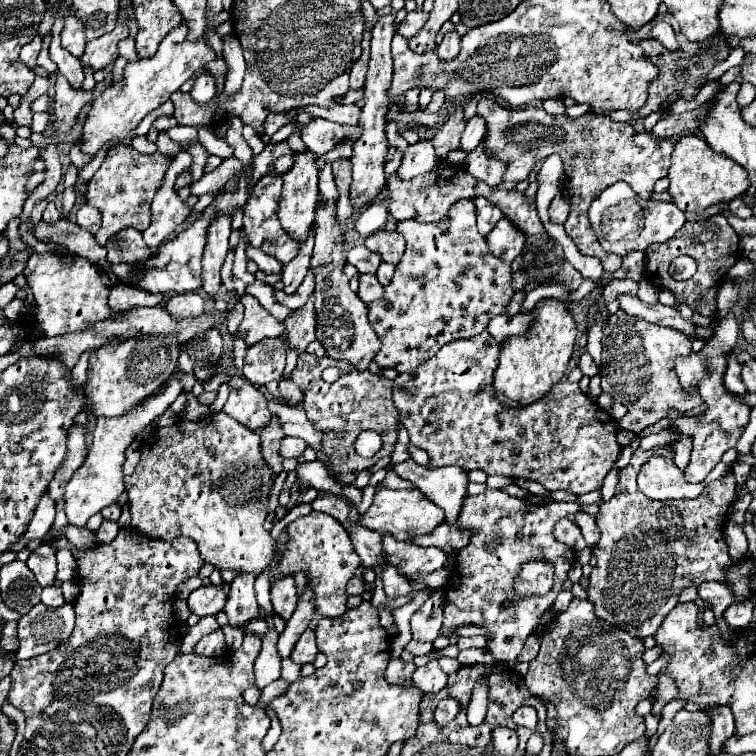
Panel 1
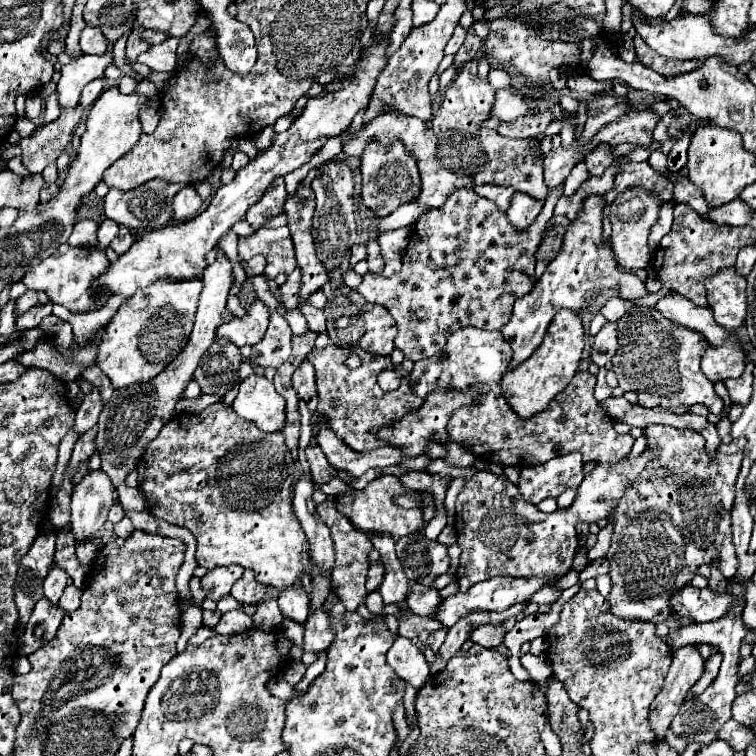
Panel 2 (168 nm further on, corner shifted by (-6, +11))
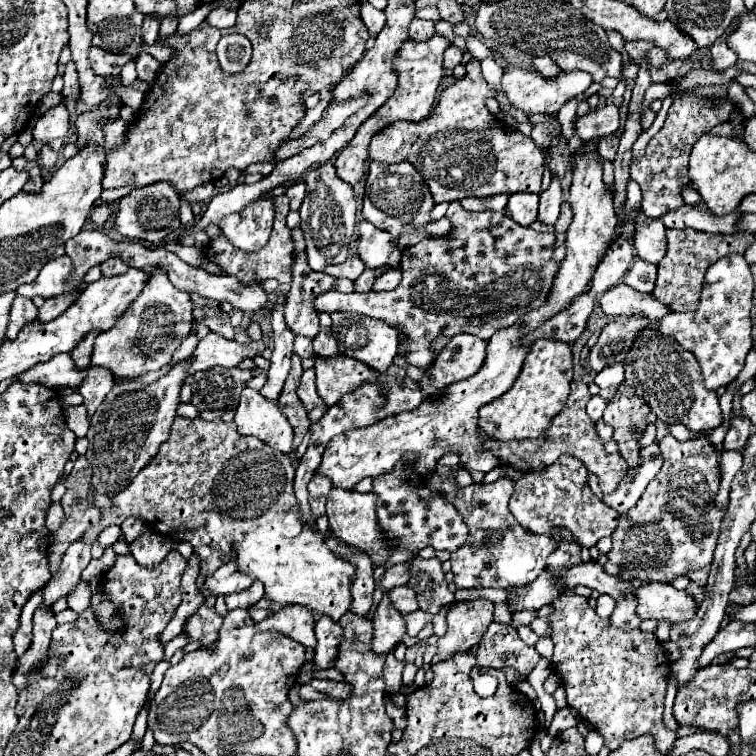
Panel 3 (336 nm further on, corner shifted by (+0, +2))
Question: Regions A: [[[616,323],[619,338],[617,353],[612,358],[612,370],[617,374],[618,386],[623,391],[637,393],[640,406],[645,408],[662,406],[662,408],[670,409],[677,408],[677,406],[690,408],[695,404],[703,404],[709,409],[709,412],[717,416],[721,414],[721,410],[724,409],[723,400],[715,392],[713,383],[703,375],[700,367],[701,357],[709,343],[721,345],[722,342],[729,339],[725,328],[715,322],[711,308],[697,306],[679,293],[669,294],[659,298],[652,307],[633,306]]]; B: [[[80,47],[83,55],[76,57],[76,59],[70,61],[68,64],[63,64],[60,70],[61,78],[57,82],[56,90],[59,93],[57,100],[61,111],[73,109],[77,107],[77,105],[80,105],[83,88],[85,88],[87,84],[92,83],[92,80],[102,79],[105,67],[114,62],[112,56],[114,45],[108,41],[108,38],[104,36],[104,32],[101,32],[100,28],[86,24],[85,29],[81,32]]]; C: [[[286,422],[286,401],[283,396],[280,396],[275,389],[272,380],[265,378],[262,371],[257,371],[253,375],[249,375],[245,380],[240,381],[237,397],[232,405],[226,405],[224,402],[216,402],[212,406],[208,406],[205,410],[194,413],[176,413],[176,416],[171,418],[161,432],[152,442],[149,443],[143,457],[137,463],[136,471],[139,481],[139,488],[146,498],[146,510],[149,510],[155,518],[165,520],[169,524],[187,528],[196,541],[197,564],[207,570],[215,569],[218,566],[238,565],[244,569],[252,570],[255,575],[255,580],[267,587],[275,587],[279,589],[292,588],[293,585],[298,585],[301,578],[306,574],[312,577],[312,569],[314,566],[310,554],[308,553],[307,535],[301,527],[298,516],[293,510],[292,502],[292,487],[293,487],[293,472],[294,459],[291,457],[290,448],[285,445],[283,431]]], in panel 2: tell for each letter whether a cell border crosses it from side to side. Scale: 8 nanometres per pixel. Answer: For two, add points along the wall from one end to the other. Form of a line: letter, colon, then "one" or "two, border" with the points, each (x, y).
A: two, border (651, 307), (662, 313), (672, 322), (698, 331), (709, 342)
B: two, border (111, 42), (101, 54), (83, 54)
C: two, border (232, 405), (232, 409), (238, 415), (252, 421), (264, 431), (280, 432)

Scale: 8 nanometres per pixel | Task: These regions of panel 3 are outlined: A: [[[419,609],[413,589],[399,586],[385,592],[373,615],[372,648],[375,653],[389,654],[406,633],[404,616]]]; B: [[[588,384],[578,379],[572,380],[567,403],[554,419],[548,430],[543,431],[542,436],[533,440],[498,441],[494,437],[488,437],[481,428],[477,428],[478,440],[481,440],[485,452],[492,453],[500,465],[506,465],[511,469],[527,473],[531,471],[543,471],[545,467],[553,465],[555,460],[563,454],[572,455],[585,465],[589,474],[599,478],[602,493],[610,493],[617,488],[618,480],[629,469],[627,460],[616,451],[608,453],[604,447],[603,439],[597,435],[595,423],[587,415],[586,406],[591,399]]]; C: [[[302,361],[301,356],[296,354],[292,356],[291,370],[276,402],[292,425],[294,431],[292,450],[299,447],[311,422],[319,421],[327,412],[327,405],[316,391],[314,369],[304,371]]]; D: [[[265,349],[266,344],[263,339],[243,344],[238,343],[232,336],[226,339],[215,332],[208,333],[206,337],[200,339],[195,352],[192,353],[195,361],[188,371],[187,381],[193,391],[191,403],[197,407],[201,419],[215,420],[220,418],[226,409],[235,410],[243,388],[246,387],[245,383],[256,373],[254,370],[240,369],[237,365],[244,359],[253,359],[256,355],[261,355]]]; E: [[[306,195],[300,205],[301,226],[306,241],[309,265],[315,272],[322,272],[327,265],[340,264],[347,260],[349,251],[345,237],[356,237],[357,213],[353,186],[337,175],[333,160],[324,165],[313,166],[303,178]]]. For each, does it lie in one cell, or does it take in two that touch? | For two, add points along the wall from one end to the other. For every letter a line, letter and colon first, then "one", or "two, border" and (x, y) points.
A: two, border (388, 592), (390, 602), (403, 616)
B: one
C: two, border (303, 370), (295, 392), (311, 421)
D: two, border (236, 367), (212, 366), (204, 370), (197, 370), (189, 377)
E: one

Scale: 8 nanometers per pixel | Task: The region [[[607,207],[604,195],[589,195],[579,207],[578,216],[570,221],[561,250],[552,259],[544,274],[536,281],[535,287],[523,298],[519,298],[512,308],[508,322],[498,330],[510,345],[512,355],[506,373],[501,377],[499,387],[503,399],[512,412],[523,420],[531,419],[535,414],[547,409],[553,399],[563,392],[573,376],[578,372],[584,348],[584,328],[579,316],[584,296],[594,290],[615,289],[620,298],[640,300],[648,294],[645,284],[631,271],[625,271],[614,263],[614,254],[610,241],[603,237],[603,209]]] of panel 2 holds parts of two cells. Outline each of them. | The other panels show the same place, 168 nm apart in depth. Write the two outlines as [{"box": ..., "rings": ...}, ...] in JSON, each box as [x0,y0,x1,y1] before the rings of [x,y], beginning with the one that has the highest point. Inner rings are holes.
[{"box":[498,195,648,372],"rings":[[[589,195],[579,207],[578,216],[570,221],[561,250],[552,259],[544,274],[536,281],[535,287],[523,298],[519,298],[512,308],[508,322],[498,330],[510,345],[512,355],[506,372],[523,364],[533,355],[535,349],[549,328],[549,324],[559,310],[572,310],[579,315],[584,296],[594,290],[615,289],[620,298],[640,300],[648,294],[645,284],[631,271],[625,271],[614,263],[614,254],[610,241],[603,237],[603,209],[607,207],[604,195]]]},{"box":[499,309,584,420],"rings":[[[562,309],[555,314],[549,324],[541,345],[523,364],[501,377],[499,387],[503,399],[509,404],[512,412],[523,420],[531,419],[535,414],[547,409],[553,399],[563,392],[573,376],[578,372],[584,348],[584,328],[579,315],[572,310]]]}]

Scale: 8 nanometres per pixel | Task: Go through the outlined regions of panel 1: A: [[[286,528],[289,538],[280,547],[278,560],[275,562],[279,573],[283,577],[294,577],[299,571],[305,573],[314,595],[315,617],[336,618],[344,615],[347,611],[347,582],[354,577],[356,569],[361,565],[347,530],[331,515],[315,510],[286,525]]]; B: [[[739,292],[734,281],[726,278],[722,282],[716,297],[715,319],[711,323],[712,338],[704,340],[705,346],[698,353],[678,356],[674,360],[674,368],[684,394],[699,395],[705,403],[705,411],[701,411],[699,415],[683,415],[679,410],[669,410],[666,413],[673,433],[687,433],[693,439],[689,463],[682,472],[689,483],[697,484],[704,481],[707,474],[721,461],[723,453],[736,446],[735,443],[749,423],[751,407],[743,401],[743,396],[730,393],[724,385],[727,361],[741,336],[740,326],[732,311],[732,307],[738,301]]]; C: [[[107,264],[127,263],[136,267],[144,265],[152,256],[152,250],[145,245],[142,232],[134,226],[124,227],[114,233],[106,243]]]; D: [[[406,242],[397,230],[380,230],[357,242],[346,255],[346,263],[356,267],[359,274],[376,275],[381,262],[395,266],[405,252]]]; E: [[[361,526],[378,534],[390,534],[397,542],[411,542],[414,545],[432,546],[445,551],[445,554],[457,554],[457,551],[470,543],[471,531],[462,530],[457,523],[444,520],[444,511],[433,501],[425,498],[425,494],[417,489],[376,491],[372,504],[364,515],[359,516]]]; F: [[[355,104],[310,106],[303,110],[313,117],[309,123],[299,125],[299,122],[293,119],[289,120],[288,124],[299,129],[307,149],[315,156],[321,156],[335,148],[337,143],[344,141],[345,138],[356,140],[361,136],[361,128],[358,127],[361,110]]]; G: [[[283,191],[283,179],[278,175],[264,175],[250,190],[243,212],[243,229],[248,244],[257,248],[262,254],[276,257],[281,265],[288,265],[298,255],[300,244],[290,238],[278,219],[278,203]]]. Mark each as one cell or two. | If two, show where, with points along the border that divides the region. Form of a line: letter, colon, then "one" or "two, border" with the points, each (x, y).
A: one
B: one
C: one
D: two, border (362, 243), (376, 252), (382, 261)
E: two, border (443, 520), (430, 532), (417, 534), (408, 541)
F: two, border (313, 118), (327, 118), (338, 124), (357, 124)
G: one

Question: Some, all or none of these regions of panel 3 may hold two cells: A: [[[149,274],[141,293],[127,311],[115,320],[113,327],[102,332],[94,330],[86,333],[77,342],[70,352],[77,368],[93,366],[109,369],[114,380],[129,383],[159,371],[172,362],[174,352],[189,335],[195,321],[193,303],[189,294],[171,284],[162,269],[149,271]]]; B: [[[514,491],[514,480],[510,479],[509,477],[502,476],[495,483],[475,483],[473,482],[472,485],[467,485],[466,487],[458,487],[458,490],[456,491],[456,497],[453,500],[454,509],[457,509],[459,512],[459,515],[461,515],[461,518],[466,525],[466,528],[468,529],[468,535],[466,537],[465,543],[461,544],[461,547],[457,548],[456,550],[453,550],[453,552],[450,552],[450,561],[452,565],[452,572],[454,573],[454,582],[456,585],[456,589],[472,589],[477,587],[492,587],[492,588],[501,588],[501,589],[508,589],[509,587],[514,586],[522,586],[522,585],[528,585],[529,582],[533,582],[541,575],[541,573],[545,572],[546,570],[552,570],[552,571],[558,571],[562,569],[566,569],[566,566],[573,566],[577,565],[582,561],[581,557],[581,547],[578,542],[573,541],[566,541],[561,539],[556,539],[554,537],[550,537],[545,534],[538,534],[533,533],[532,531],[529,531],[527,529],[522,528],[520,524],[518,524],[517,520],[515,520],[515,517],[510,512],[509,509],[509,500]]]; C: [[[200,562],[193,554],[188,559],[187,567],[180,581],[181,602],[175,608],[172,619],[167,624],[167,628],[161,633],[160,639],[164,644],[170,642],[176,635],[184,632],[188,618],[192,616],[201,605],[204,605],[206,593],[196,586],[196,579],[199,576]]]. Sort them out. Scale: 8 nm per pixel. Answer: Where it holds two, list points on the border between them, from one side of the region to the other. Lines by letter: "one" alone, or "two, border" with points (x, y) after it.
A: two, border (99, 332), (93, 339), (90, 355), (91, 365)
B: two, border (558, 539), (556, 548), (547, 558), (546, 564), (548, 569)
C: one

